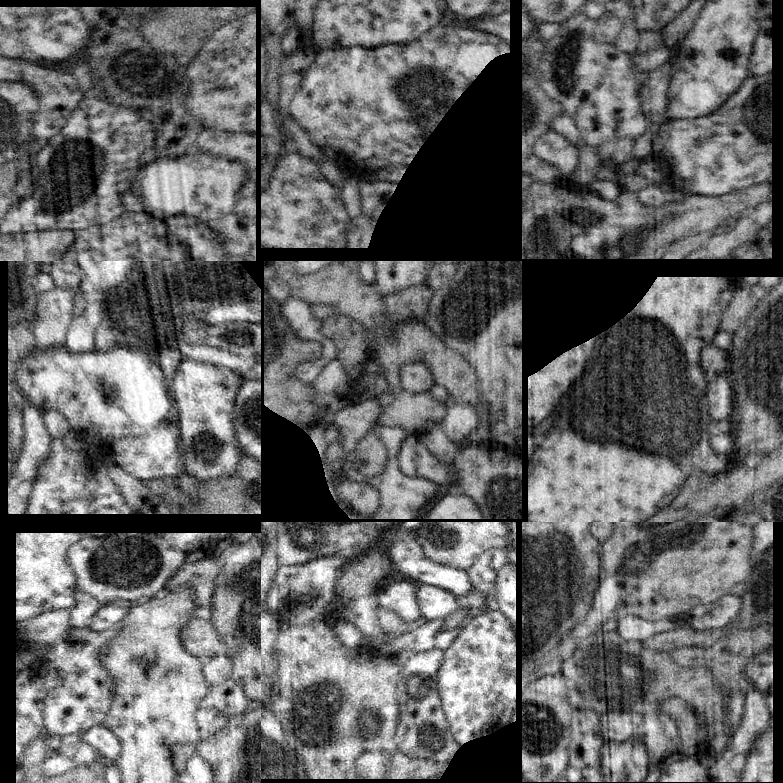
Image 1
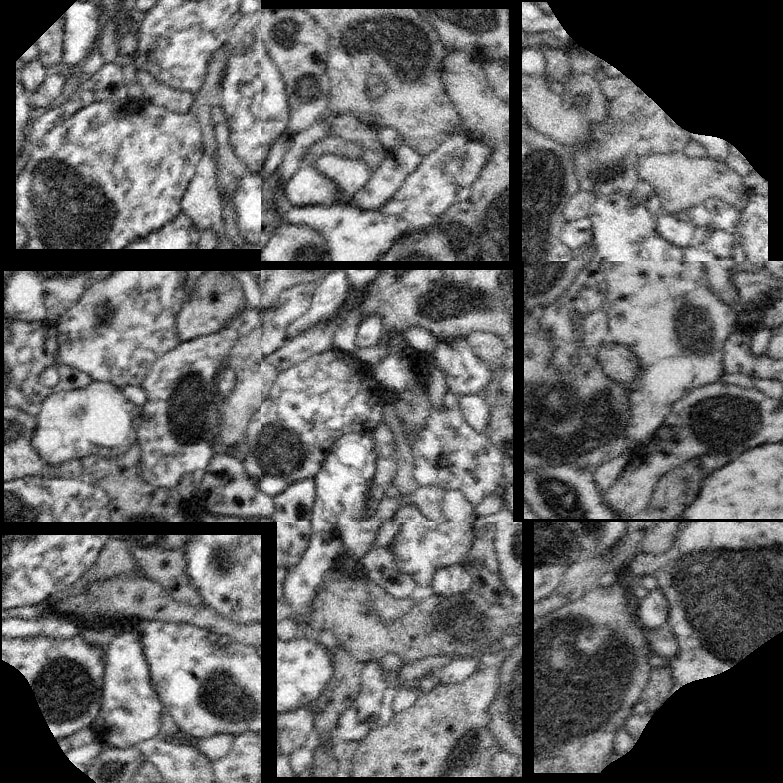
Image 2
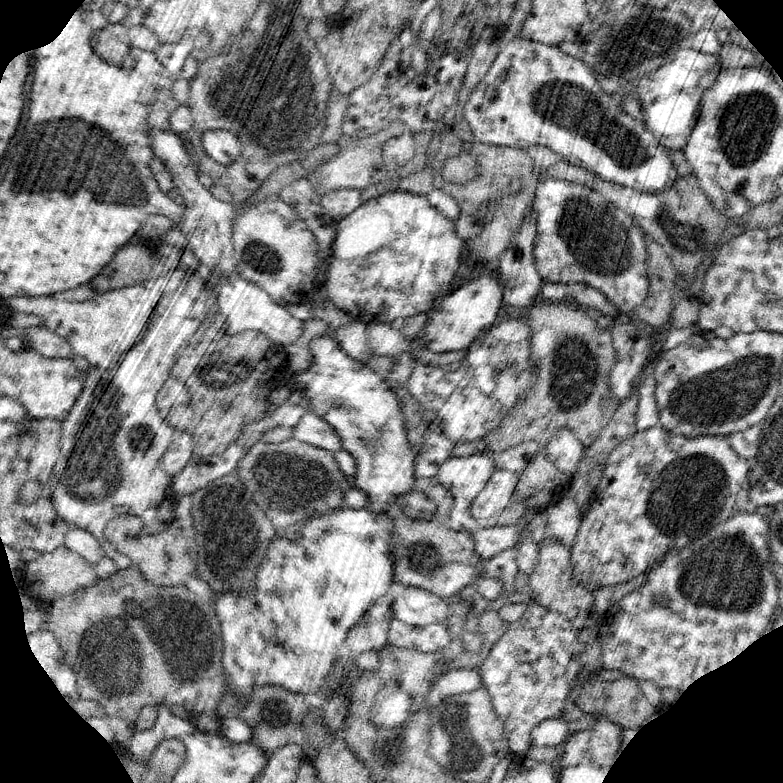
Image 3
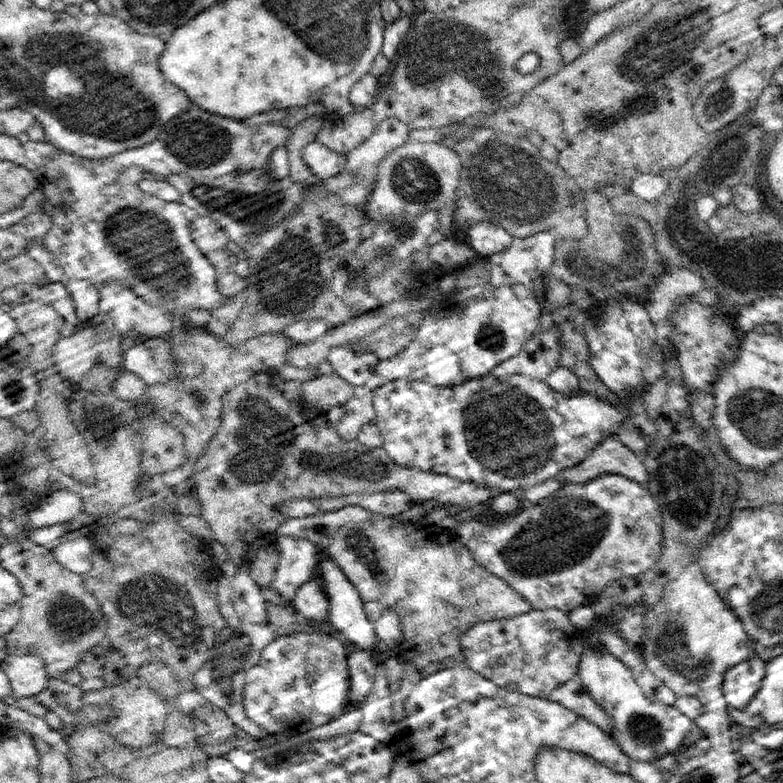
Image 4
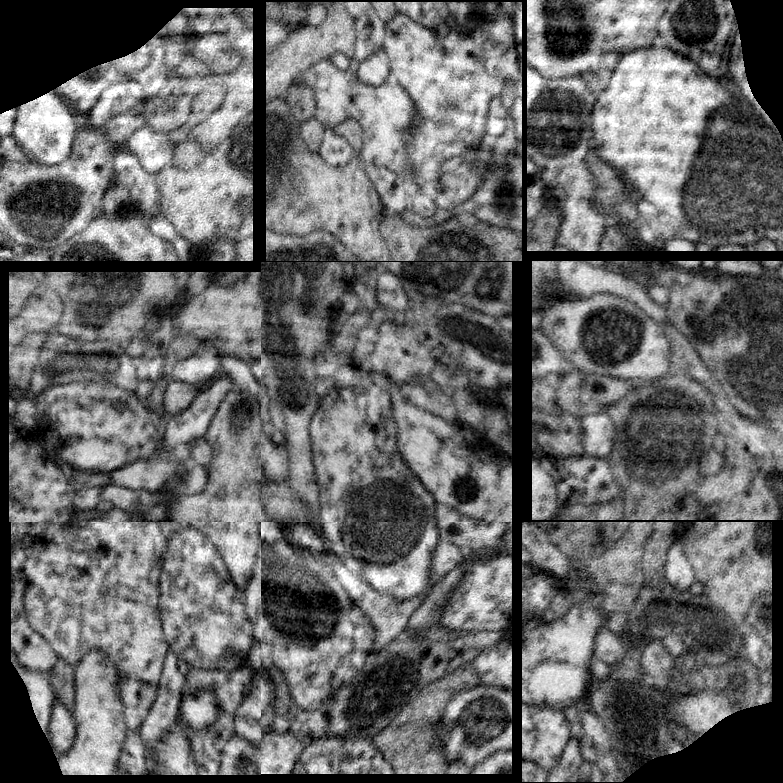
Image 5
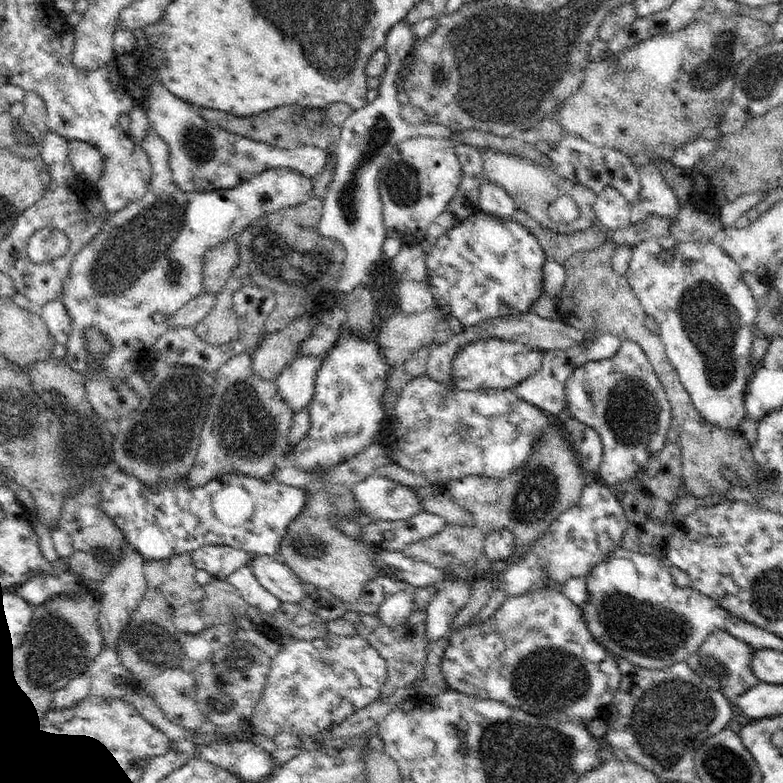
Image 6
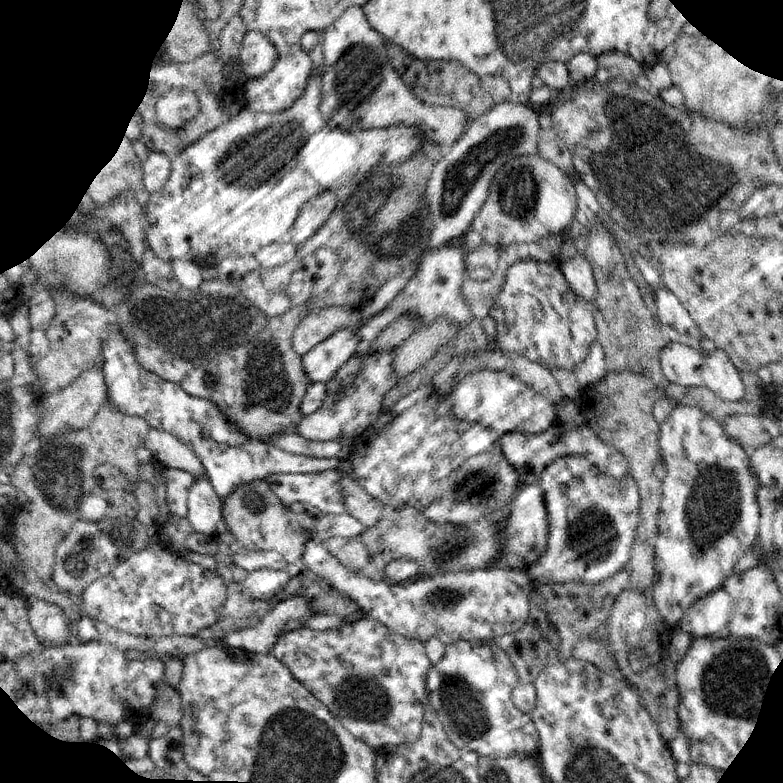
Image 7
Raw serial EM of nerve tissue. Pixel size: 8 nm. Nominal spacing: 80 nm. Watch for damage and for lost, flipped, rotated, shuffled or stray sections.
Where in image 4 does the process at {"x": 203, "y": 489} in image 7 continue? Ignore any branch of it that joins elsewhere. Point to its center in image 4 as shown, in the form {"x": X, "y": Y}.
{"x": 312, "y": 602}

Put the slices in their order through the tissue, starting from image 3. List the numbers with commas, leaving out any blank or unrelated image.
3, 6, 7, 2, 1, 5, 4

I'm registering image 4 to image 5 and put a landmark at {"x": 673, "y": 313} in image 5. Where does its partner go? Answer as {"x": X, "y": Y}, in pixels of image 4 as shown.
{"x": 411, "y": 126}

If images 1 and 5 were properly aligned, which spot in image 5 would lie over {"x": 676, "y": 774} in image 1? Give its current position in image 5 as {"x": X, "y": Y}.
{"x": 543, "y": 496}

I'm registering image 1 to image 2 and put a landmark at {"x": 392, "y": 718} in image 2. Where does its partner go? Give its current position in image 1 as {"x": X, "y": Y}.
{"x": 693, "y": 606}

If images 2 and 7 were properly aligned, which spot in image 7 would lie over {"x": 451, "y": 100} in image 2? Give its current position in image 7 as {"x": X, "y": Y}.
{"x": 95, "y": 411}

